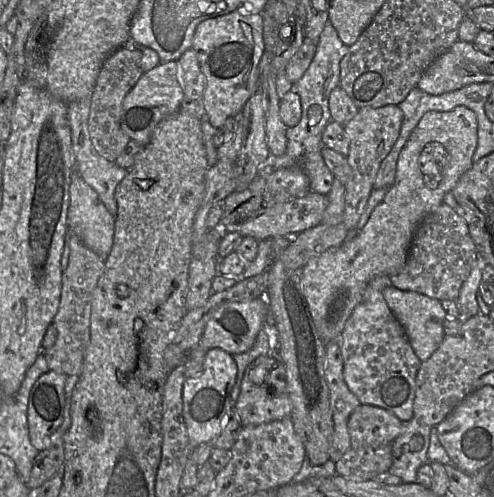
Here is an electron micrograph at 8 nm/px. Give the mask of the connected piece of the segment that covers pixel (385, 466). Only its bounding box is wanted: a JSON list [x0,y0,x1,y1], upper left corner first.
[335,444,392,481]

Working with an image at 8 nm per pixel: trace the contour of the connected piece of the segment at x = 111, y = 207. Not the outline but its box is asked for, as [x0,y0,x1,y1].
[68,95,128,216]

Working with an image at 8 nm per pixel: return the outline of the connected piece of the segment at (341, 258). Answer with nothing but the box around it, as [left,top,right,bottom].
[301,106,478,341]

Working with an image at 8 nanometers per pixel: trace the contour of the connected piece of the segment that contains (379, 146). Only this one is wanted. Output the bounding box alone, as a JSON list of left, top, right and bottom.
[343,105,403,231]

